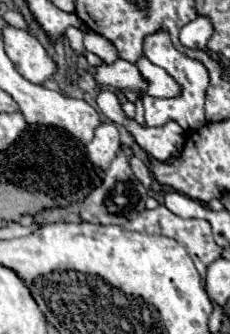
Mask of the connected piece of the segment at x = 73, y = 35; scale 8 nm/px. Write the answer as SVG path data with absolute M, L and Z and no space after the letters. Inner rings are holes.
M70 26L68 30L66 30L66 38L70 40L70 46L74 48L74 52L78 52L78 54L84 54L84 44L82 44L82 30L80 28L74 28L74 26Z

